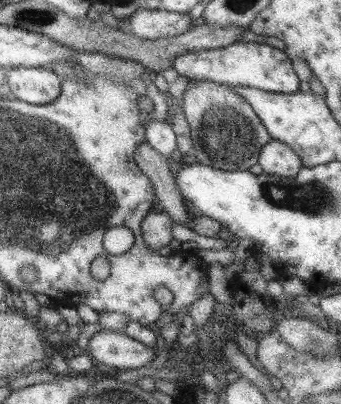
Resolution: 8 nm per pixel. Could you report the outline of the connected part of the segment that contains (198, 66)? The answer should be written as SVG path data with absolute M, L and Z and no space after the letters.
M236 41L218 49L184 51L172 59L171 67L187 79L207 80L234 87L252 87L272 93L289 94L299 91L299 80L292 70L291 59L285 50L276 49L268 44Z

